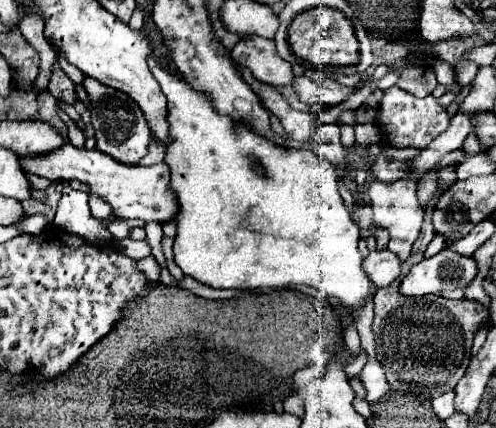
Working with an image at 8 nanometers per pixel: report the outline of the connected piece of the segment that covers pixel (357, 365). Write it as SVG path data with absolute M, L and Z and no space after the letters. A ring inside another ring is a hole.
M362 350L360 356L357 359L351 361L349 364L347 364L347 367L345 367L345 373L347 373L347 377L352 380L353 378L359 376L366 363L367 355L366 352Z

